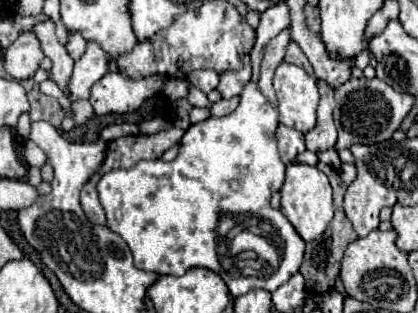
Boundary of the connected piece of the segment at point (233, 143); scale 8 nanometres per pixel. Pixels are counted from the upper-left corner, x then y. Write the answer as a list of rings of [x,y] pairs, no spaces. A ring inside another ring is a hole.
[[[287,27],[277,37],[269,41],[265,47],[265,57],[261,63],[261,77],[259,83],[249,81],[241,93],[239,107],[225,117],[209,117],[207,121],[201,121],[197,125],[191,125],[183,139],[181,139],[181,151],[175,161],[139,161],[131,169],[119,169],[111,171],[101,177],[97,191],[101,205],[107,213],[107,227],[121,235],[123,241],[129,245],[135,265],[143,271],[151,271],[157,275],[183,275],[187,269],[193,267],[205,267],[215,271],[225,285],[229,287],[233,297],[241,297],[249,293],[251,289],[265,289],[273,293],[279,285],[283,285],[291,275],[295,275],[301,267],[303,253],[305,253],[305,241],[297,235],[293,225],[285,219],[285,215],[269,205],[269,199],[275,191],[281,189],[285,181],[285,165],[279,159],[279,149],[275,141],[275,129],[279,125],[277,121],[277,97],[273,91],[273,73],[277,65],[285,57],[285,49],[291,41],[291,29]],[[251,215],[251,223],[237,223],[237,217]],[[227,217],[227,221],[233,221],[231,227],[221,225],[221,221]],[[251,231],[261,237],[261,257],[255,251],[241,251],[237,255],[231,255],[229,247],[237,233]]]

